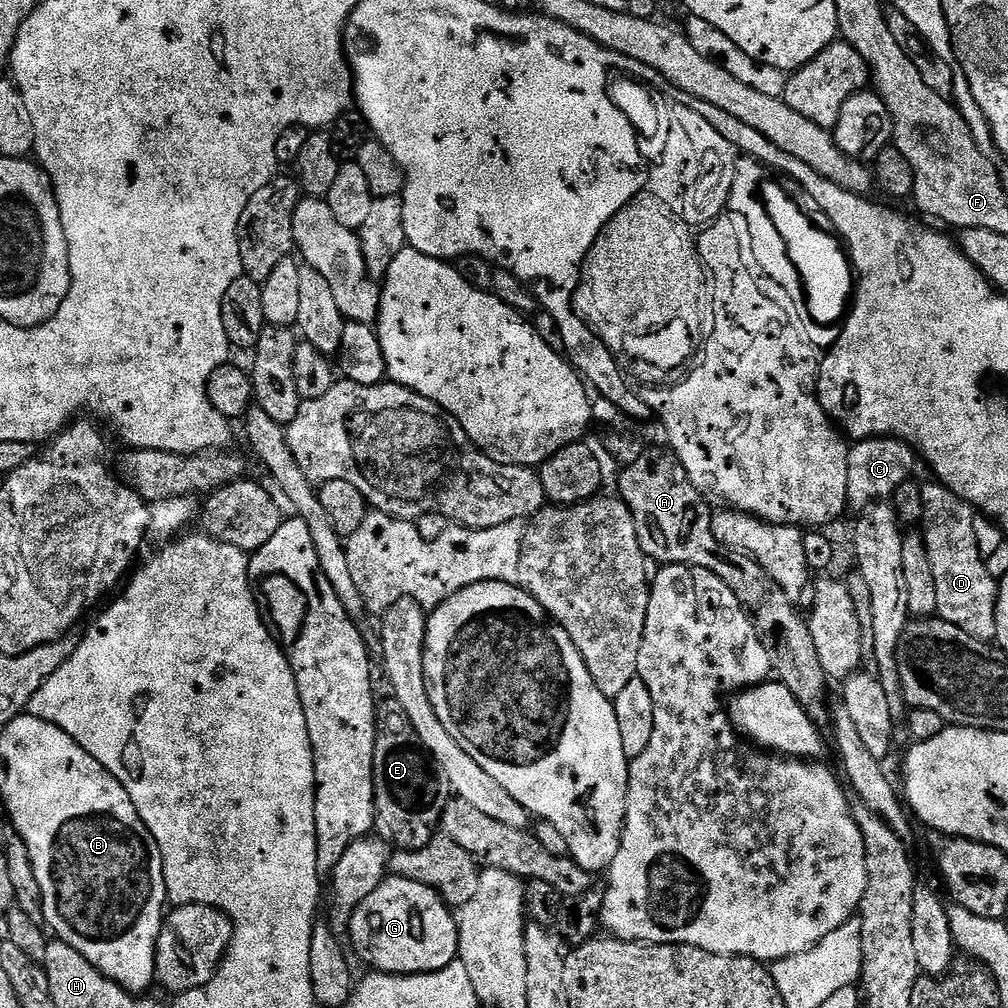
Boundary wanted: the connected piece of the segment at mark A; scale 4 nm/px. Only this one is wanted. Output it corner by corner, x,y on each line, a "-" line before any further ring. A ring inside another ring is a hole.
645,450
642,458
638,458
638,462
623,465
619,469
618,496
634,518
640,548
649,561
655,562
657,560
657,565
660,566
689,564
705,568
718,578
722,578
722,582
726,582
726,586
730,586
730,590
734,590
738,602
748,613
756,628
758,642
762,642
762,646
770,658
772,676
779,683
784,684
786,690
790,690
790,694
794,694
794,698
798,698
798,702
816,725
823,725
823,720
825,723
830,716
829,705
827,703
824,705
826,677
822,670
822,662
818,662
818,650
814,650
814,638
810,638
807,619
802,615
802,612
800,616
799,610
796,609
797,605
784,593
782,586
778,586
778,582
774,582
774,578
770,578
770,574
766,574
766,570
762,570
762,566
758,566
756,560
747,556
745,552
730,554
729,549
720,544
718,538
714,538
713,509
708,508
707,502
709,503
709,501
697,490
694,482
690,482
690,474
686,474
676,453
671,450
665,450
665,452

